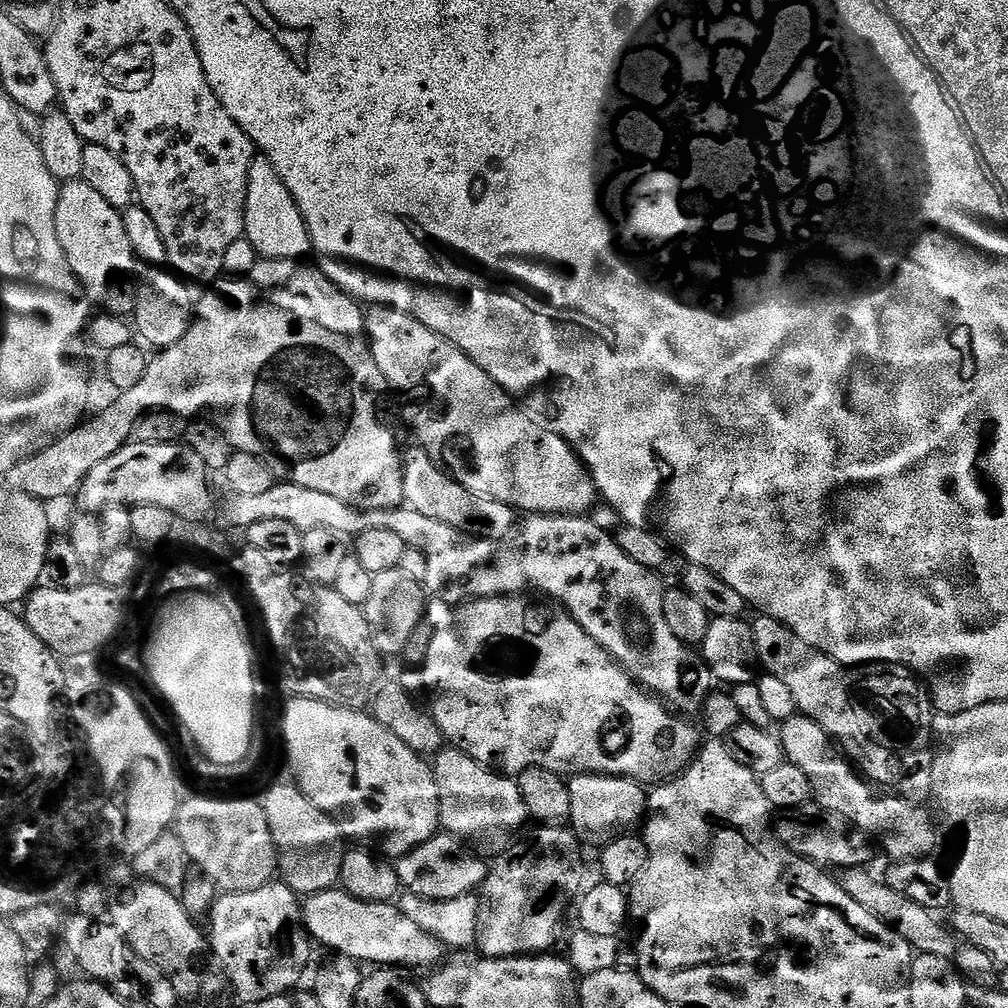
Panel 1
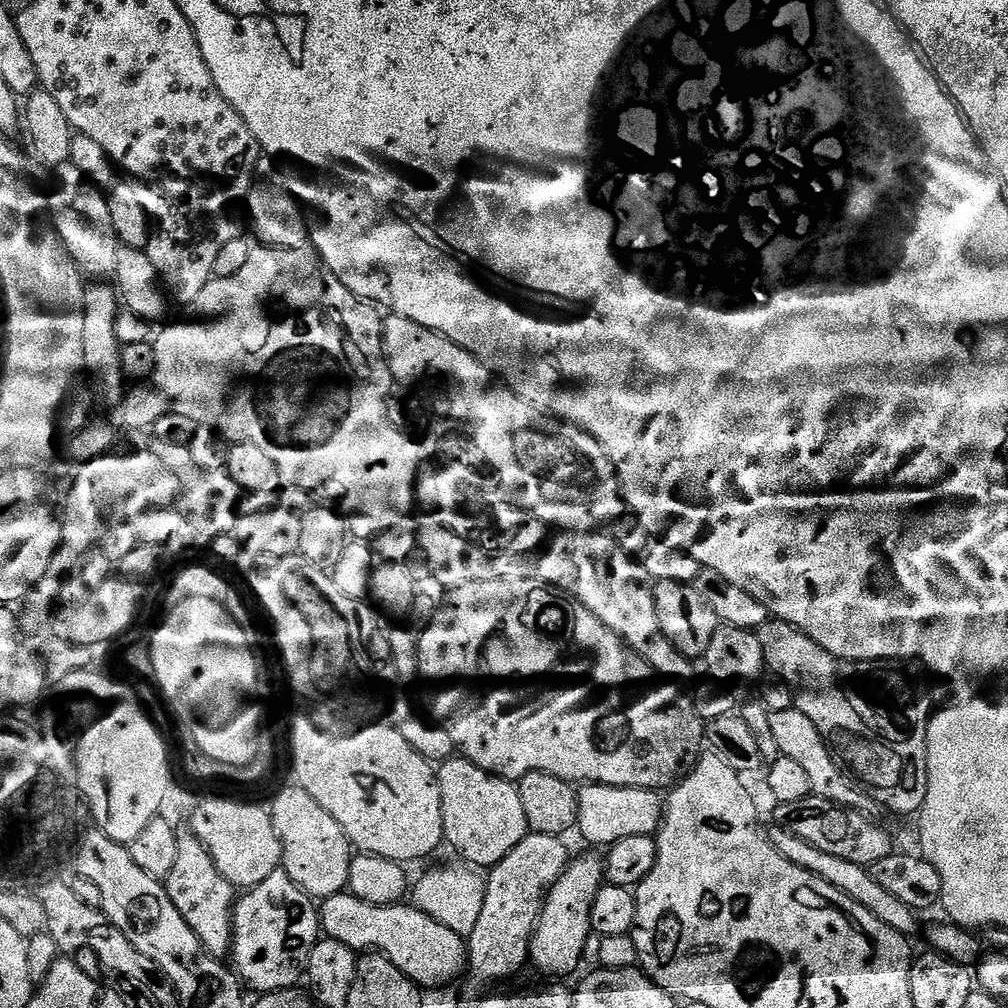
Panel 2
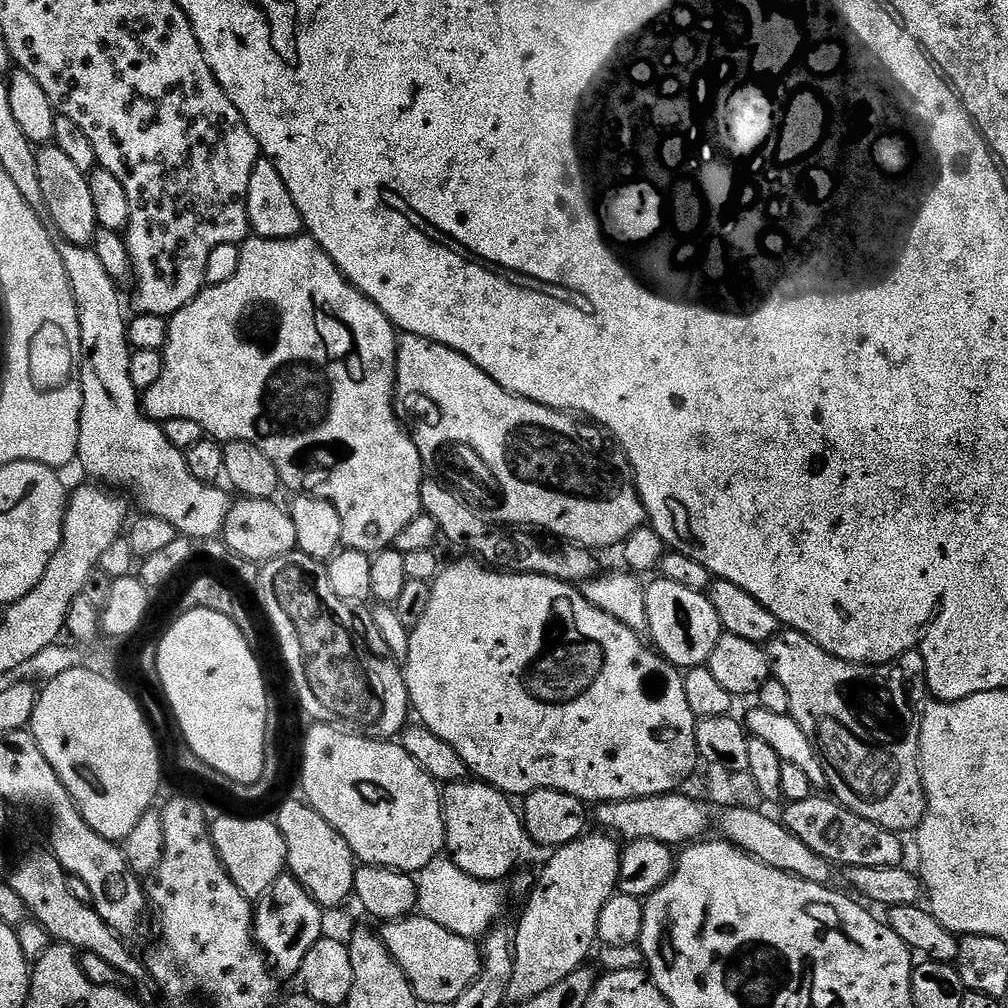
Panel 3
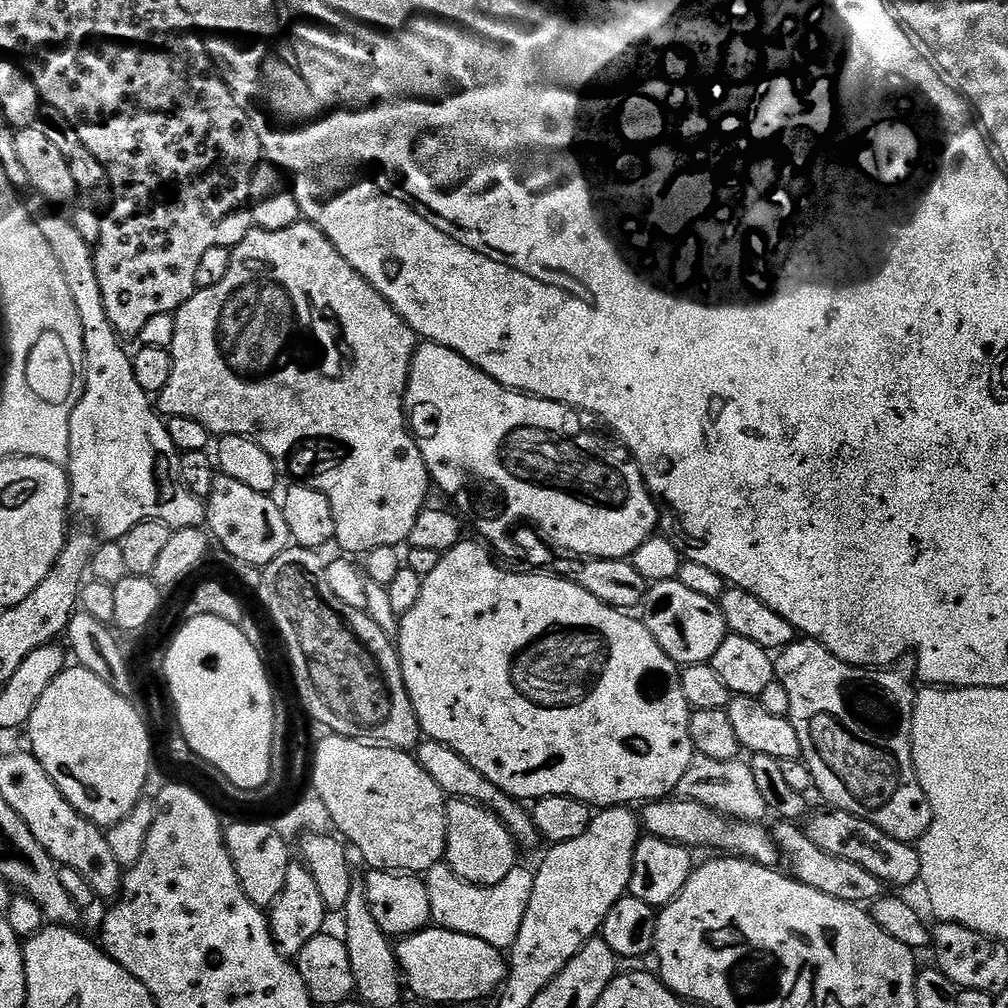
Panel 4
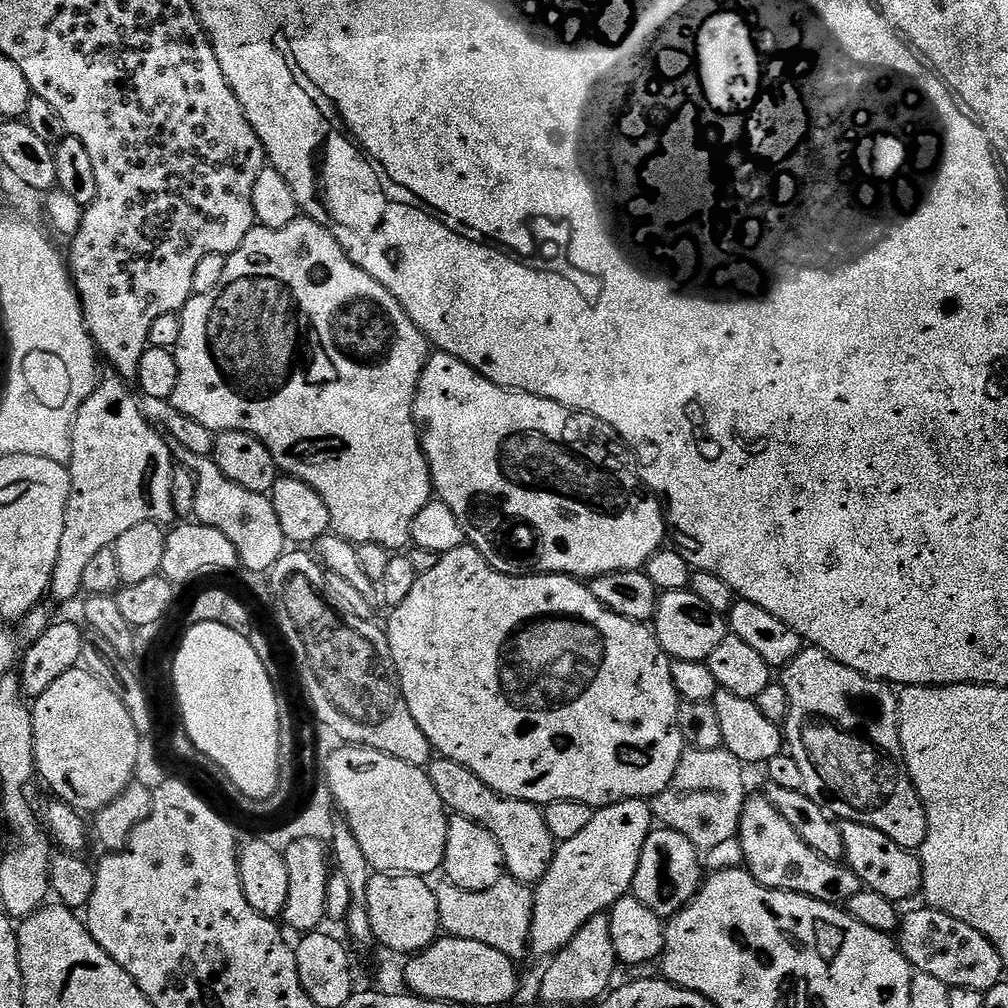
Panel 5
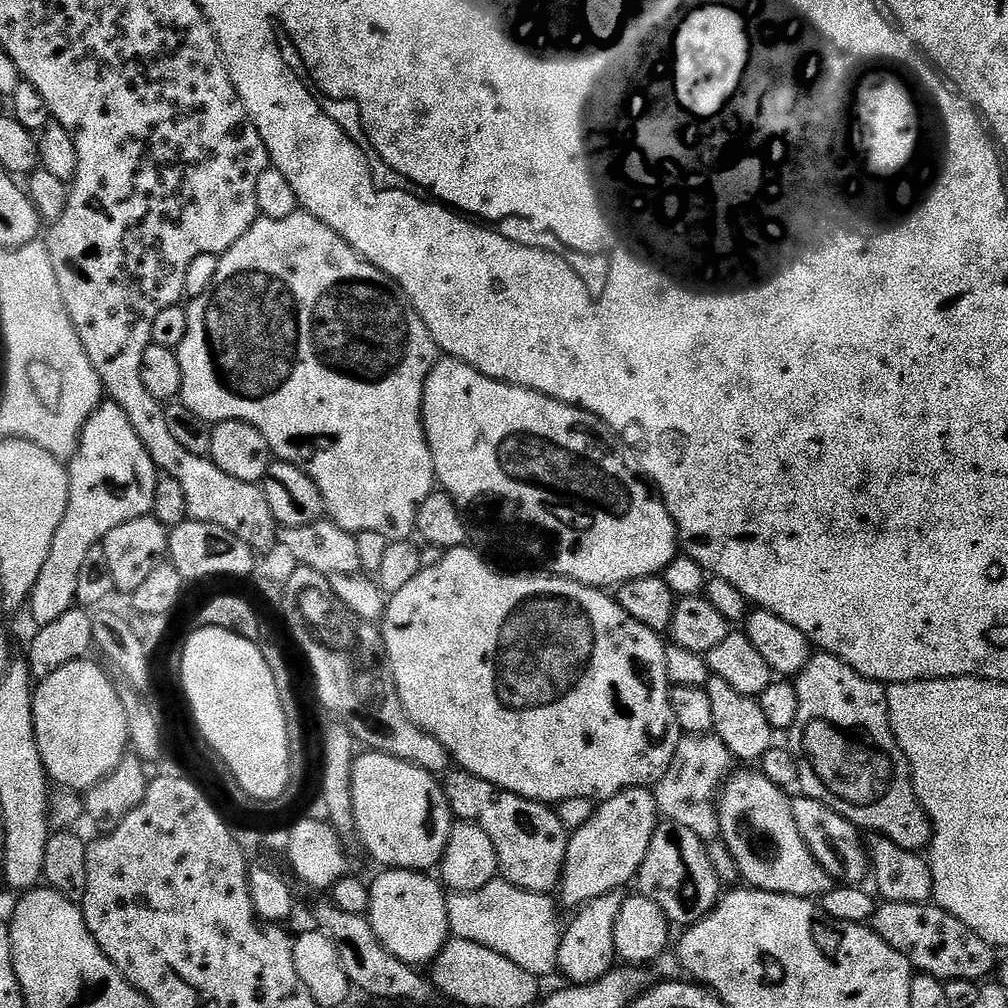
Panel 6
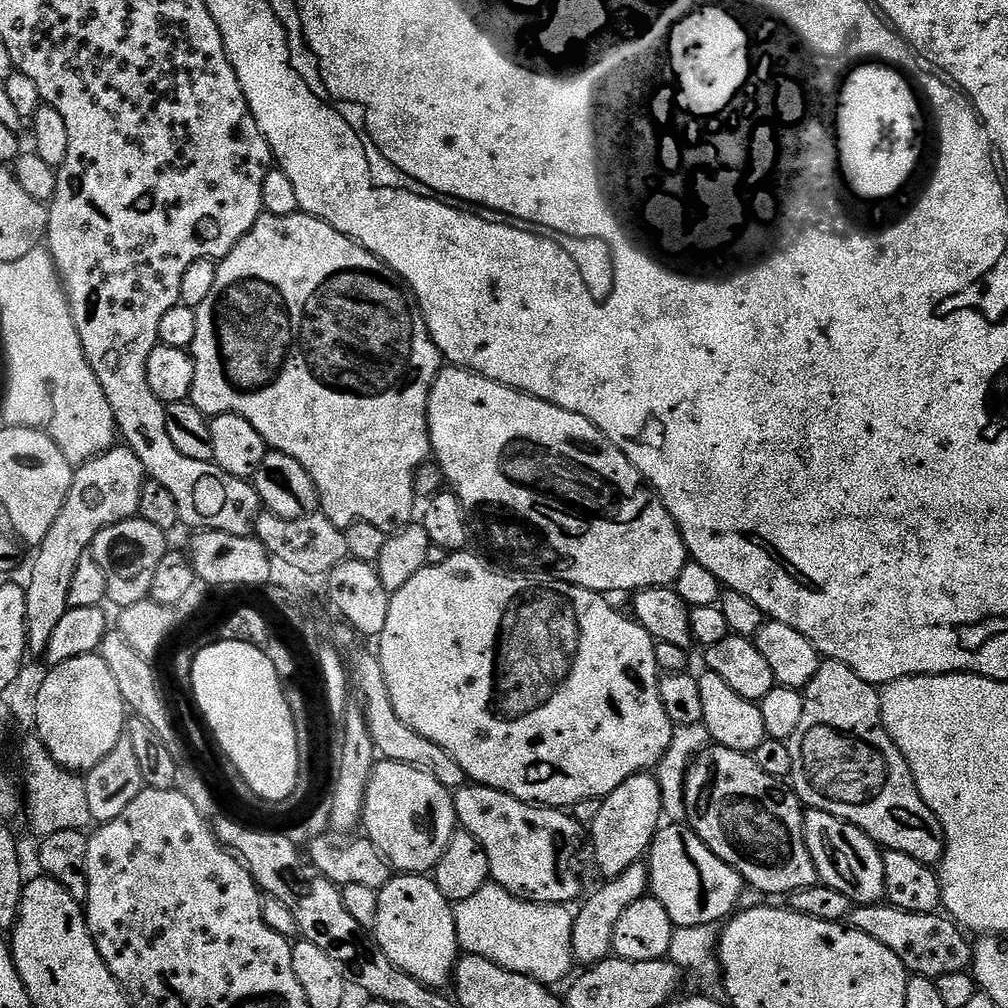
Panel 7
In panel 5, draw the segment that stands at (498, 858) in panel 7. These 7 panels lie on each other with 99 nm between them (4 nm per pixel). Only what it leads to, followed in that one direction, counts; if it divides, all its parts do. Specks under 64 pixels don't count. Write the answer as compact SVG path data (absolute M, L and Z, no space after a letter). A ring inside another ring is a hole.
M433 759L426 771L434 790L438 790L438 798L444 800L449 813L470 818L494 834L498 846L502 846L507 875L529 886L539 882L550 866L558 842L552 837L543 811L537 805L498 795L493 788L486 786L486 782L482 782L482 778L478 778L478 774L466 770L466 766L453 760Z

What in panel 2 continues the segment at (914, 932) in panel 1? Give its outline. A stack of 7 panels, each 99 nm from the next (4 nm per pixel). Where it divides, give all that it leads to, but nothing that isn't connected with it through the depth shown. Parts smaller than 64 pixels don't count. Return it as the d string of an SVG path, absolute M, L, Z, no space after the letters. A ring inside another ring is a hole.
M773 827L771 831L772 845L791 864L817 876L822 882L828 882L830 886L834 886L834 890L840 890L842 894L846 894L846 898L858 902L858 906L866 906L866 910L870 910L870 914L874 914L878 922L886 922L890 930L898 930L898 934L909 938L915 937L915 932L920 928L921 917L910 906L906 906L906 902L899 901L894 894L889 894L882 886L878 886L875 875L869 869L846 862L844 858L834 858L832 854L822 854L822 850L818 850L816 846L802 842L802 838L794 838L794 834L786 834L781 828Z

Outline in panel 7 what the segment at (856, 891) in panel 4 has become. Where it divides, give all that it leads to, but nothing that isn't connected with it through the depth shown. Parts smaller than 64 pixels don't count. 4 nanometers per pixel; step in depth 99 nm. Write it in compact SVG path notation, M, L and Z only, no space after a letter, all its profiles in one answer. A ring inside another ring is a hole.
M719 746L707 747L694 759L688 768L688 776L685 778L684 784L684 798L687 812L686 820L692 831L698 834L698 838L702 838L702 842L706 842L706 846L710 846L710 850L714 854L718 854L718 858L722 858L722 862L726 862L731 868L735 868L737 874L744 879L744 883L749 889L757 888L758 891L765 892L768 896L784 896L784 898L788 898L791 897L793 892L801 892L807 888L817 887L816 867L812 861L808 844L804 841L805 805L791 787L785 786L781 781L770 778L770 774L765 774L758 766L755 755Z

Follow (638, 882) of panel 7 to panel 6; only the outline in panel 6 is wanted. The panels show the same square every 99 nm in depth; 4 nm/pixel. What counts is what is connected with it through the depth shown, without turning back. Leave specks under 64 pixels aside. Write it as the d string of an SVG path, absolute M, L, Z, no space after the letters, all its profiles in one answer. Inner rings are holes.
M611 892L602 898L594 898L588 904L580 905L576 916L572 921L567 921L560 938L560 949L558 950L558 962L556 967L559 975L564 975L569 985L573 984L592 984L598 978L602 978L608 972L612 971L617 963L618 957L616 947L614 946L614 922L618 922L618 910L622 910L625 897L620 892Z

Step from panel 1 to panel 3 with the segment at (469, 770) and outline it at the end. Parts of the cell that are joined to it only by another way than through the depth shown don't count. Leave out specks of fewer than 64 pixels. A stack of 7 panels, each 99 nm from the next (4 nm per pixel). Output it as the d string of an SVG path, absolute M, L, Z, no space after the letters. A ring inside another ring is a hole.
M475 778L459 780L456 784L446 784L442 788L444 805L444 842L447 855L466 874L479 880L503 881L503 876L512 872L512 867L520 860L520 851L526 845L526 833L521 813L505 793L499 792L491 784L483 783Z

